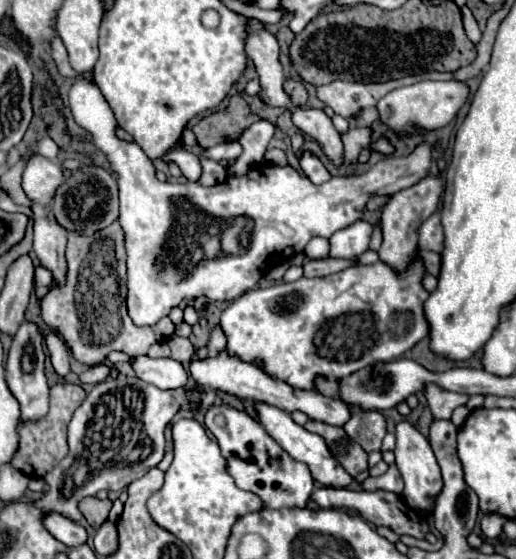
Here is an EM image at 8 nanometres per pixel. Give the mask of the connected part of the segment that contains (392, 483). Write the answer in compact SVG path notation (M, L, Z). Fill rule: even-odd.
M393 464L393 466L389 466L389 470L383 476L379 476L379 478L371 478L371 476L365 478L361 482L361 488L369 490L369 492L373 492L373 490L387 490L387 492L393 492L393 494L401 494L403 492L403 480L399 478L399 470Z

